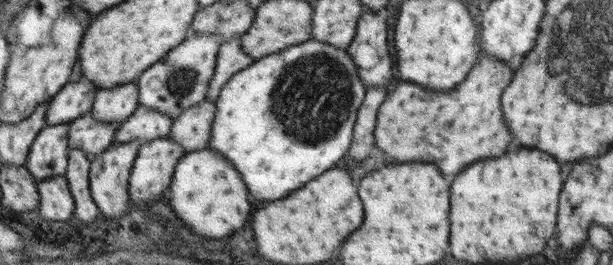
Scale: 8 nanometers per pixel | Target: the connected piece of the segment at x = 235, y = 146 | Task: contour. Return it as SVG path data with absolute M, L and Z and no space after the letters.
M310 38L307 42L288 46L278 54L258 59L232 76L215 101L217 110L210 133L210 147L236 163L248 191L258 201L276 201L300 189L306 181L332 169L340 157L348 153L356 113L364 99L364 83L359 68L347 51Z

